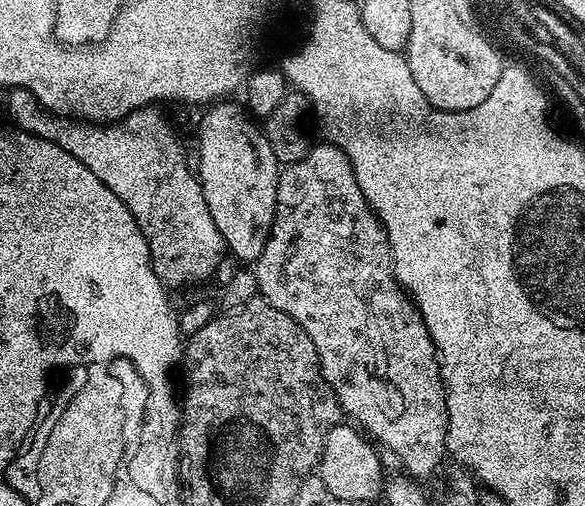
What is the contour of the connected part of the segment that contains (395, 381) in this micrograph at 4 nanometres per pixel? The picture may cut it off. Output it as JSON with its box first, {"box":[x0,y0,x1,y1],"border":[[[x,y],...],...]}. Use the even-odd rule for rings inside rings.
{"box":[252,143,447,476],"border":[[[329,143],[315,144],[308,155],[300,159],[300,163],[292,163],[279,172],[274,222],[264,243],[264,251],[253,262],[252,274],[258,284],[261,300],[272,303],[276,311],[284,311],[284,315],[289,317],[294,313],[294,293],[300,293],[302,299],[298,303],[302,305],[302,311],[306,311],[308,317],[316,317],[300,319],[300,327],[308,331],[308,339],[318,341],[318,331],[334,331],[334,335],[330,335],[326,353],[330,357],[330,363],[338,365],[340,373],[324,375],[324,379],[338,396],[343,414],[375,442],[383,441],[390,445],[391,451],[402,460],[403,467],[412,476],[428,476],[441,463],[442,457],[447,456],[446,386],[442,384],[438,349],[430,338],[422,312],[414,306],[409,293],[394,277],[394,261],[390,257],[388,235],[372,206],[364,199],[360,183],[356,183],[354,168],[348,155],[344,155],[344,151],[340,151],[338,146]],[[284,203],[304,203],[296,205],[296,209],[300,211],[292,213],[298,215],[294,219],[296,225],[292,225],[296,243],[294,257],[288,249],[290,225],[286,239],[284,221],[286,217],[290,217],[290,211],[284,213]]]}

